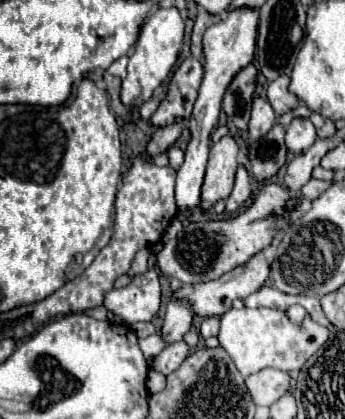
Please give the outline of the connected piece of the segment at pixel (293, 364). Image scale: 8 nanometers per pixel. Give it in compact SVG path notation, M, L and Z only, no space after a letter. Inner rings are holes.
M232 308L220 316L220 346L232 356L242 376L260 372L262 368L278 368L284 372L298 372L306 360L318 352L328 340L328 328L316 324L310 314L300 324L294 324L286 312L274 308Z

